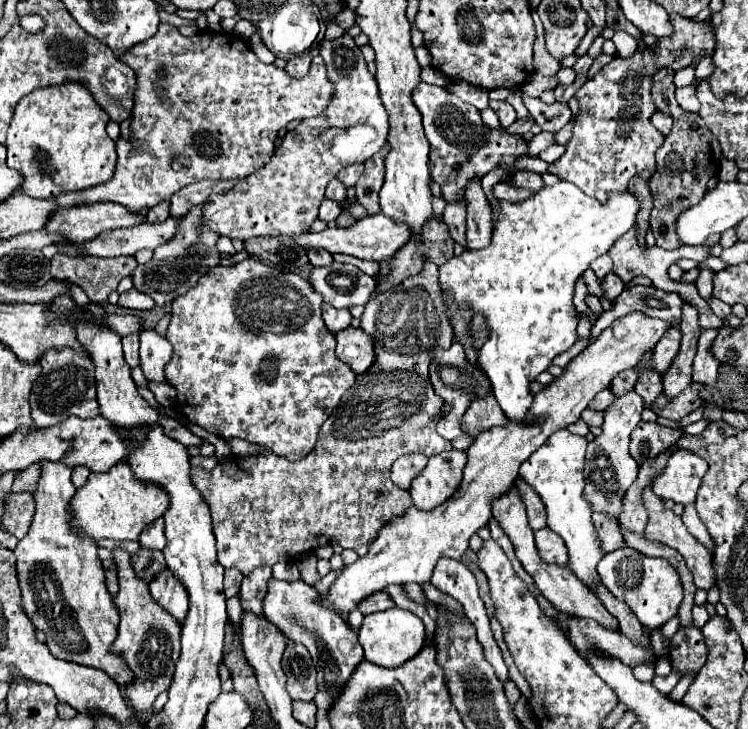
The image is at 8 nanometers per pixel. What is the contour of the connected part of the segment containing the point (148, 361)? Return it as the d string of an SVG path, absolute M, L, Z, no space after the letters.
M156 330L140 334L140 368L148 382L164 382L164 368L172 358L172 346Z

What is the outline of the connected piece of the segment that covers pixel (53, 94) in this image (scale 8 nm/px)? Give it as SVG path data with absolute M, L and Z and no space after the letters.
M64 84L64 86L48 86L48 88L38 88L30 94L26 94L16 110L14 118L8 128L8 166L18 170L22 174L22 186L20 190L32 198L58 198L60 194L66 192L82 192L92 186L104 184L114 176L116 168L116 144L114 140L106 134L106 124L108 124L106 112L96 104L92 94L82 86L82 84Z

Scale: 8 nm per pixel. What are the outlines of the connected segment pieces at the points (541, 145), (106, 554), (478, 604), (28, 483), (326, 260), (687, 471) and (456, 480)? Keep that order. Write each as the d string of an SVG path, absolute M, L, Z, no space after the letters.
M540 132L540 134L536 134L530 142L528 142L528 152L530 152L530 156L538 156L542 150L546 150L550 144L554 142L554 134L550 134L550 132Z
M100 548L98 550L98 556L102 560L102 566L104 566L104 572L106 572L106 586L108 586L108 592L112 596L118 594L118 568L116 568L116 562L112 558L112 552L106 550L106 548Z
M440 558L438 564L436 564L436 568L434 568L432 584L434 584L440 592L454 596L454 598L464 606L464 614L468 616L468 620L470 620L470 622L474 624L474 628L476 628L476 636L478 636L478 642L480 642L480 646L482 646L482 650L484 650L484 658L486 658L486 660L490 662L490 666L494 668L496 678L498 678L502 684L506 684L506 682L510 680L508 668L506 668L506 664L504 664L504 660L502 660L502 652L500 652L500 648L498 648L498 644L496 644L496 640L494 640L494 636L492 636L490 620L488 620L488 614L486 614L484 602L482 602L482 598L480 598L480 594L478 594L478 584L476 584L474 574L472 574L460 560Z
M32 464L26 470L18 472L18 476L16 476L14 484L12 484L12 490L16 490L16 492L24 492L24 490L34 492L34 488L38 484L38 474L40 474L40 470L38 470L36 464Z
M310 248L308 250L308 258L310 258L310 264L312 266L330 266L332 262L334 262L334 258L332 258L332 254L330 252L324 252L324 250L314 250L314 248Z
M676 448L666 468L660 472L660 476L656 476L652 490L664 500L674 500L676 504L690 506L696 502L696 494L706 470L708 464L700 456Z
M452 450L432 456L426 468L412 480L410 496L416 508L430 510L448 500L462 480L466 452Z

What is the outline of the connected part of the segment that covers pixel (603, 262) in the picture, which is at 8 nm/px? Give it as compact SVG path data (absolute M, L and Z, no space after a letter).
M604 254L604 256L596 258L596 260L590 264L590 268L592 268L592 270L594 270L594 274L602 280L602 278L612 270L612 260L610 260L610 256L608 256L608 254Z

